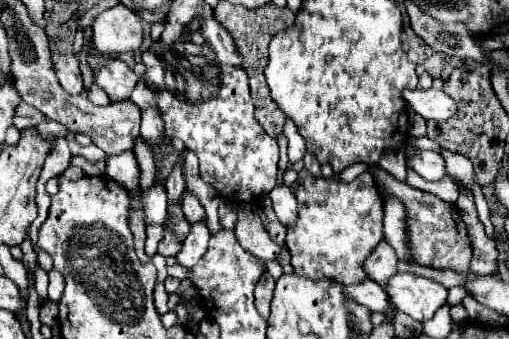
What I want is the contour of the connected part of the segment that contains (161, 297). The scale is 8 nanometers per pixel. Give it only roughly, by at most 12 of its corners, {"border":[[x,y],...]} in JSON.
{"border":[[164,282],[154,288],[154,304],[158,314],[168,312],[168,292]]}

